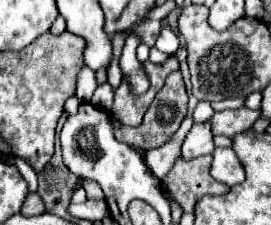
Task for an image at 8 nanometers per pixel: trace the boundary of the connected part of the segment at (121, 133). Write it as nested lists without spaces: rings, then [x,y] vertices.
[[[174,71],[168,75],[166,85],[160,89],[160,93],[154,97],[150,109],[144,115],[142,125],[138,127],[128,127],[120,124],[120,122],[112,117],[114,126],[114,135],[116,139],[122,141],[129,146],[138,145],[142,149],[154,149],[154,147],[162,147],[180,127],[180,123],[184,121],[184,117],[188,115],[188,93],[186,93],[186,85],[182,81],[182,73]]]

